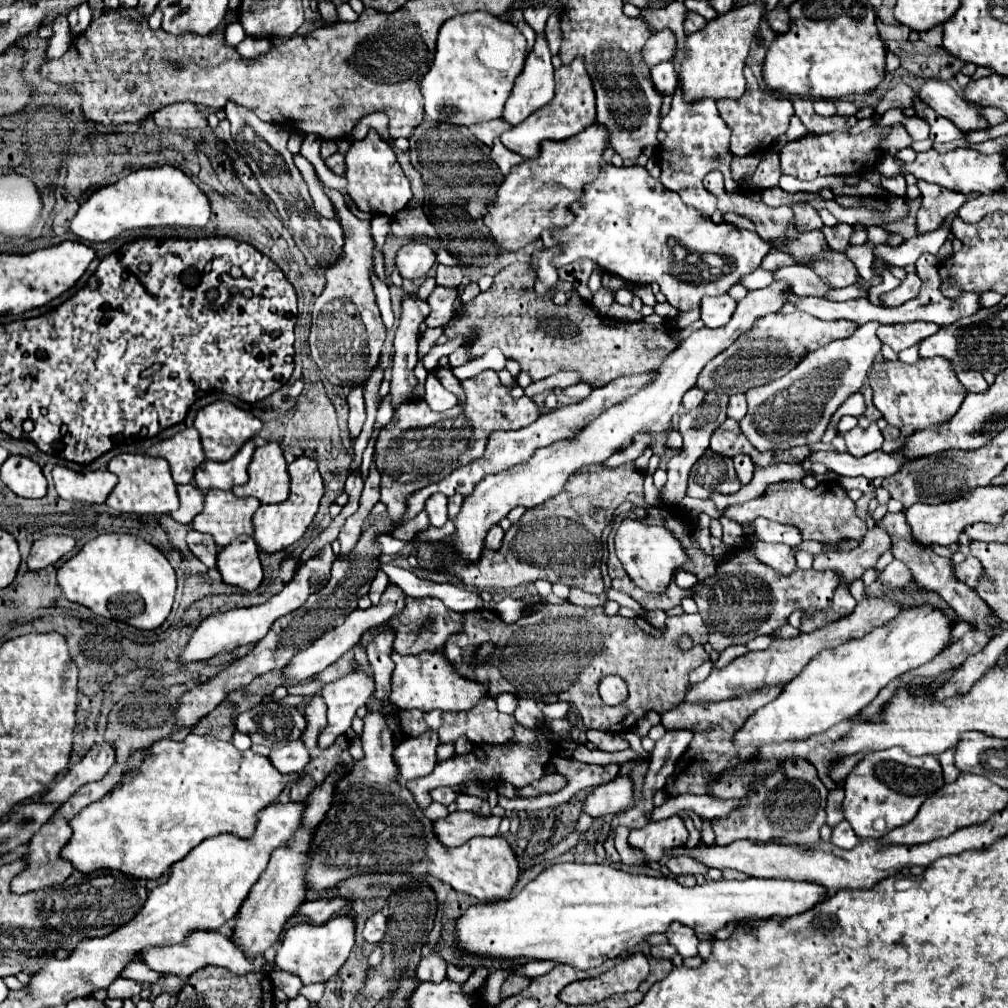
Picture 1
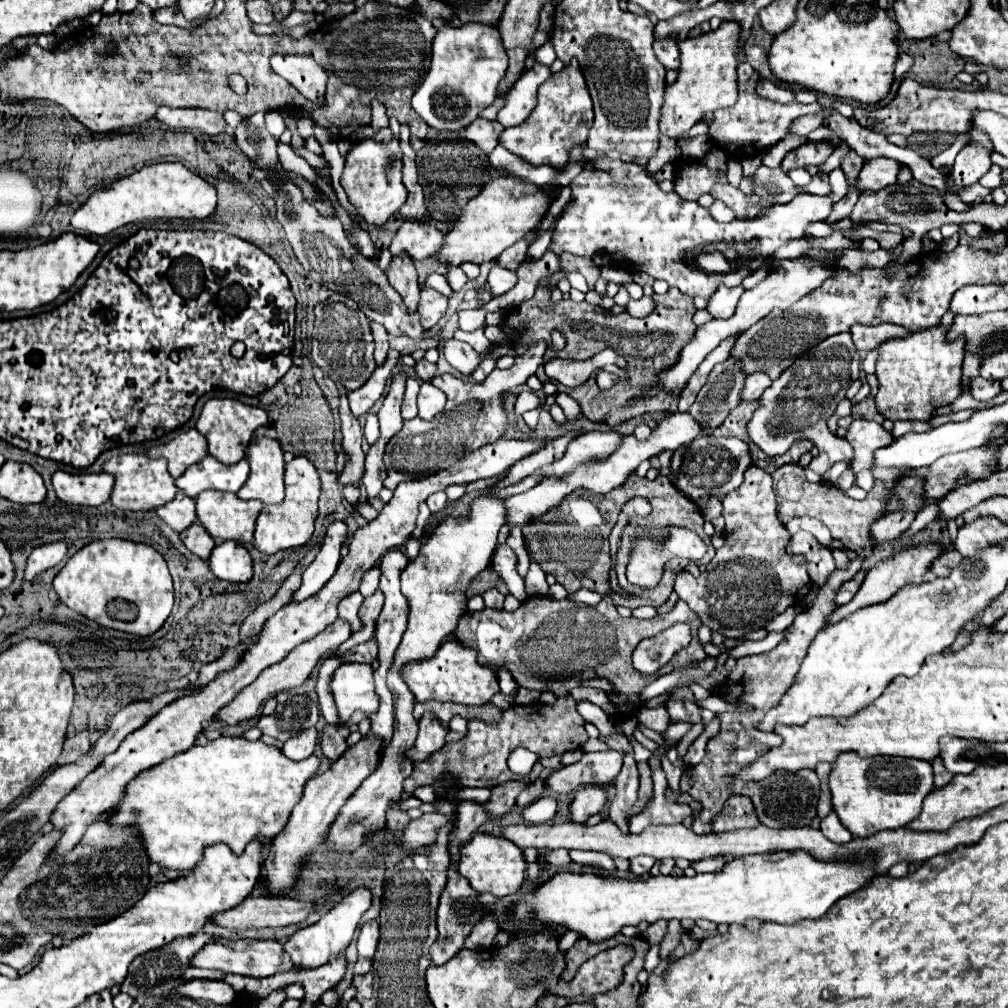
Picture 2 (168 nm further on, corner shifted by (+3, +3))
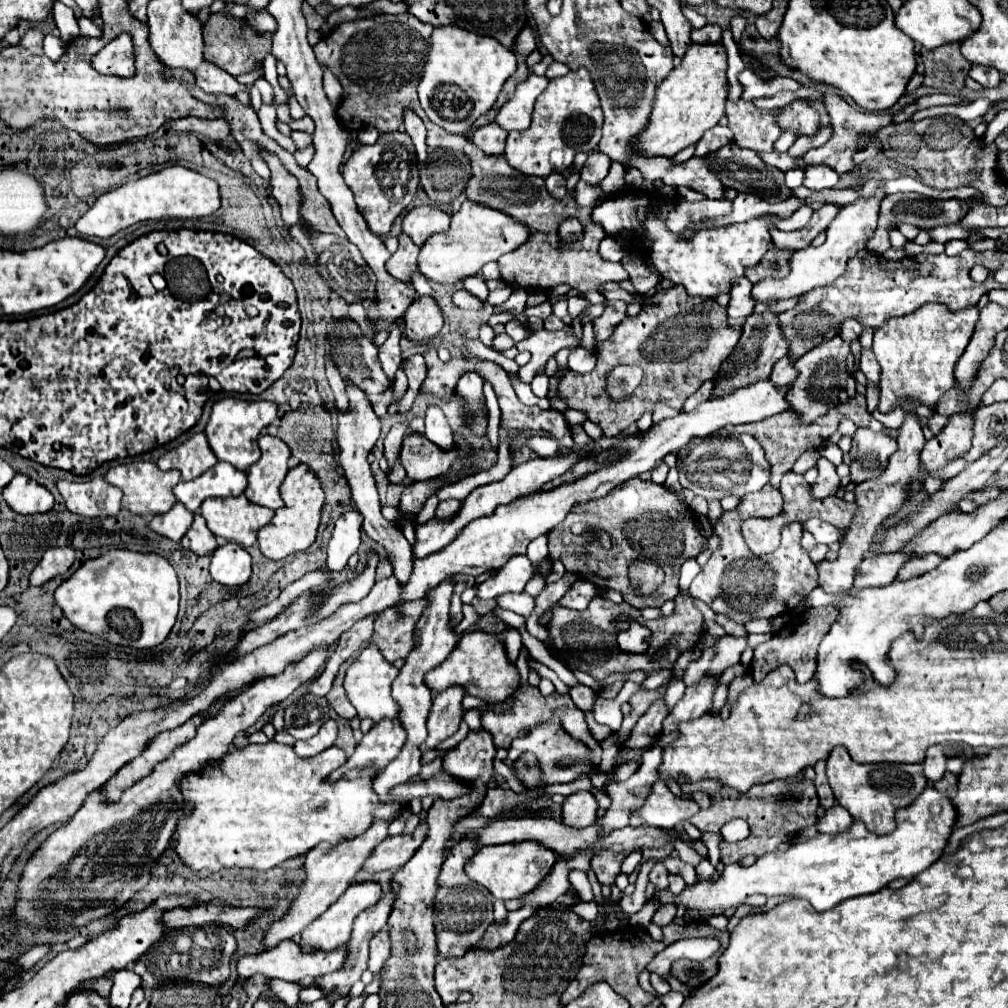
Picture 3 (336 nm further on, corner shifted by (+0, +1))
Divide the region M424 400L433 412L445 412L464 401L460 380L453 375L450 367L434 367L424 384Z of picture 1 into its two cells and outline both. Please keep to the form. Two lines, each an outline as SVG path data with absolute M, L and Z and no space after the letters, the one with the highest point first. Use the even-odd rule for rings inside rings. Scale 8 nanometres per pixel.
M434 367L434 374L438 382L441 382L441 385L443 385L447 391L452 391L459 403L464 401L464 391L461 388L460 380L453 375L450 367Z
M430 372L426 383L424 384L425 393L424 400L426 406L430 407L433 412L445 412L458 404L457 397L452 391L447 391L441 382L438 382L434 372Z

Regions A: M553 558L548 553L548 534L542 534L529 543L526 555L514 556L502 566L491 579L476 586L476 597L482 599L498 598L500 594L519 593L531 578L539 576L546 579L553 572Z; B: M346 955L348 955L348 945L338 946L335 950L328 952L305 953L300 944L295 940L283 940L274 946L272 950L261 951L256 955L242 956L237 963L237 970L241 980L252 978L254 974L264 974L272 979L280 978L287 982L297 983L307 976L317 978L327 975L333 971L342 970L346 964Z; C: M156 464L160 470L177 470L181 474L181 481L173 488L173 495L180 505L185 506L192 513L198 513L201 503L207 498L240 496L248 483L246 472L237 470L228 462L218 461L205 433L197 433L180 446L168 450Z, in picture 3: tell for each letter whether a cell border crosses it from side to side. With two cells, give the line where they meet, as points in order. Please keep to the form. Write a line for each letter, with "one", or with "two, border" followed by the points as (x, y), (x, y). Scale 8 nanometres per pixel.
A: two, border (525, 555), (534, 562), (539, 562), (547, 557), (551, 558)
B: one
C: two, border (218, 461), (193, 479), (181, 481)

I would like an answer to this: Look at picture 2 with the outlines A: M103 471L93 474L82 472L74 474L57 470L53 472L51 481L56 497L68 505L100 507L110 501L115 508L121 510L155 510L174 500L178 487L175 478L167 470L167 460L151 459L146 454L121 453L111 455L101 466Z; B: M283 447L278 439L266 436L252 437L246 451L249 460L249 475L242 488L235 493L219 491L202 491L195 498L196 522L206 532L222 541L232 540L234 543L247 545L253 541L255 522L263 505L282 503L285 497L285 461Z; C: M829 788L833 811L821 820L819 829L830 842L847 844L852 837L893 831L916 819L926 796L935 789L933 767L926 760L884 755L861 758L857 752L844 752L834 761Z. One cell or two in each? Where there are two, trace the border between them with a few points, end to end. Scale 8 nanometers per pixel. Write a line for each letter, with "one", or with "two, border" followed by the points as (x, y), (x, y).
A: two, border (103, 471), (109, 472), (114, 478), (109, 500)
B: two, border (234, 493), (242, 499), (255, 498), (263, 504)
C: two, border (833, 810), (839, 821), (852, 836)

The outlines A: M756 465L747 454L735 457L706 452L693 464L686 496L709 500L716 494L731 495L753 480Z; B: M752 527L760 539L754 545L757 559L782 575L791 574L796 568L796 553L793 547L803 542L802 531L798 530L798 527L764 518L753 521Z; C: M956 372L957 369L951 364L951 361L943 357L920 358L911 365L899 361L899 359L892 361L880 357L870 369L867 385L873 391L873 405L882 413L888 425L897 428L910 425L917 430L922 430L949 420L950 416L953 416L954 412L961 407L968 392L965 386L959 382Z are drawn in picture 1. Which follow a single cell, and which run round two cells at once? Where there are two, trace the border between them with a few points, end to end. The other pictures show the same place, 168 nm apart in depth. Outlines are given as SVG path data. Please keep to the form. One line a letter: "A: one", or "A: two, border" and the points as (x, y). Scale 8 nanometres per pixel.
A: two, border (733, 458), (733, 468), (742, 485)
B: two, border (760, 540), (782, 542), (793, 546)
C: one

